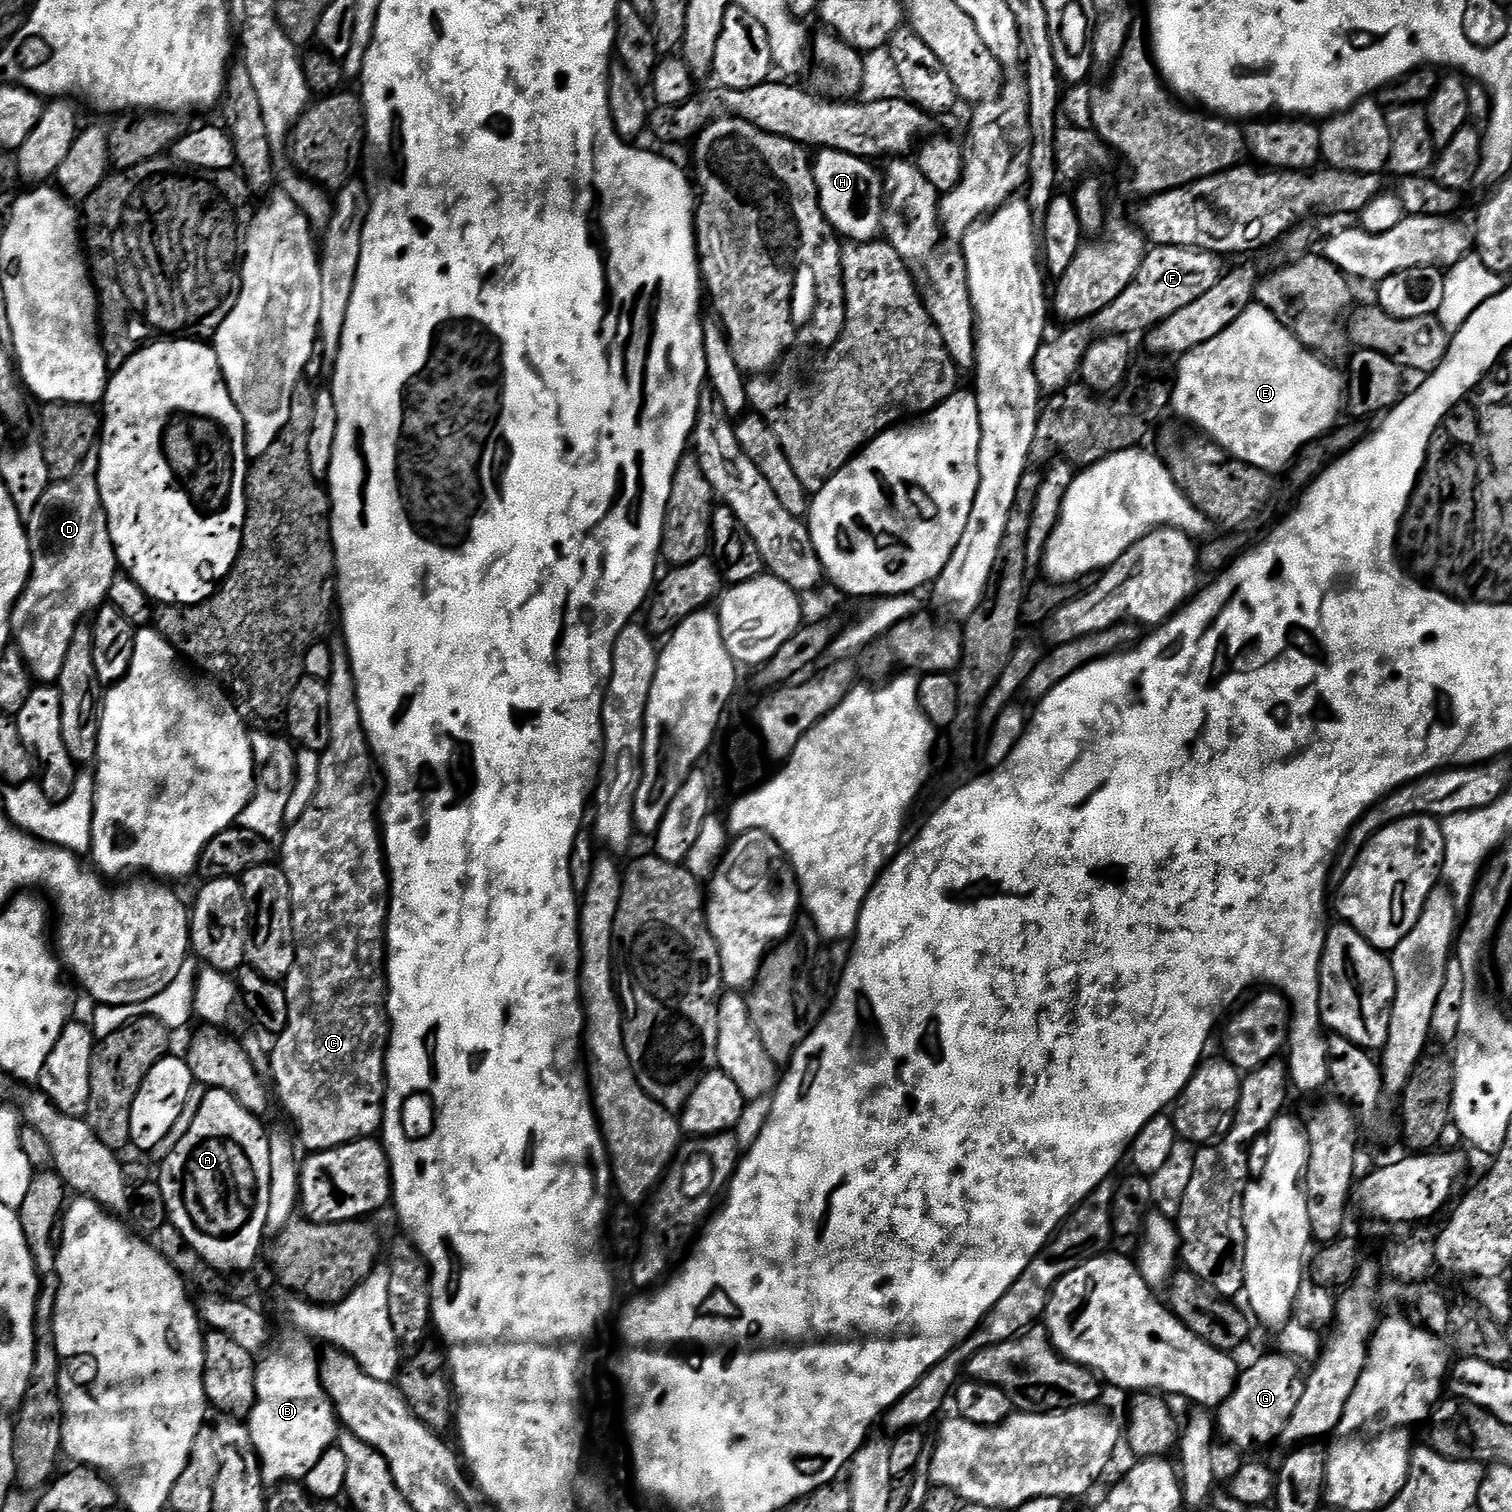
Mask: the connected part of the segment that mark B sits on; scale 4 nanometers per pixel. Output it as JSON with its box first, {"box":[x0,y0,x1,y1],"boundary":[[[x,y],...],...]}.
{"box":[246,1343,338,1486],"boundary":[[[284,1343],[271,1352],[256,1365],[256,1404],[246,1423],[256,1453],[260,1456],[260,1473],[264,1483],[275,1486],[285,1482],[300,1482],[308,1477],[318,1458],[322,1458],[322,1454],[326,1454],[337,1443],[338,1417],[336,1407],[320,1381],[320,1361],[314,1352],[286,1352]]]}

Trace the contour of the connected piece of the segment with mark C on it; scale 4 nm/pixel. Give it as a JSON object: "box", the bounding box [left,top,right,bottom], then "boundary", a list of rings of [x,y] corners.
{"box":[270,647,390,1153],"boundary":[[[343,647],[332,648],[332,673],[326,683],[330,694],[330,746],[319,753],[317,792],[306,812],[287,825],[278,848],[279,867],[284,869],[290,882],[296,957],[294,966],[290,966],[290,974],[282,981],[286,1002],[290,1002],[290,1022],[286,1022],[286,1030],[275,1037],[276,1045],[270,1048],[270,1080],[273,1080],[278,1104],[296,1123],[295,1135],[298,1140],[300,1135],[299,1143],[304,1143],[309,1153],[325,1152],[352,1140],[372,1138],[381,1131],[386,1087],[384,1055],[388,1052],[390,1031],[386,975],[390,893],[378,819],[378,776],[358,710],[352,663]]]}

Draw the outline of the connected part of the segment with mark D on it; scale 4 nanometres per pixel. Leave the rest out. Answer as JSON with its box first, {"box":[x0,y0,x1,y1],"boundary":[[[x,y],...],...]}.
{"box":[12,454,118,682],"boundary":[[[89,454],[70,479],[49,485],[34,507],[31,518],[26,521],[32,551],[32,573],[24,592],[12,608],[12,634],[15,648],[22,654],[36,682],[59,681],[66,650],[70,650],[70,638],[74,638],[74,630],[81,627],[83,620],[80,619],[88,615],[91,617],[107,601],[110,582],[114,582],[118,574],[116,551],[96,481],[99,469],[99,455]]]}

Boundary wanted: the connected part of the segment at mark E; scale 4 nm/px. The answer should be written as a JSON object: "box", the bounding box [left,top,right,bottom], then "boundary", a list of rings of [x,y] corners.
{"box":[1171,304,1341,474],"boundary":[[[1249,304],[1218,338],[1210,338],[1210,342],[1202,342],[1202,346],[1185,352],[1177,364],[1180,365],[1174,368],[1171,411],[1185,416],[1189,425],[1199,429],[1229,456],[1269,474],[1283,473],[1310,441],[1332,431],[1341,419],[1341,373],[1339,376],[1329,361],[1309,350],[1261,304]]]}

